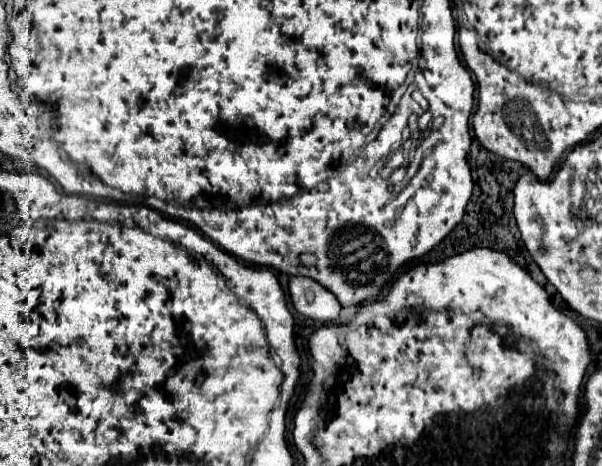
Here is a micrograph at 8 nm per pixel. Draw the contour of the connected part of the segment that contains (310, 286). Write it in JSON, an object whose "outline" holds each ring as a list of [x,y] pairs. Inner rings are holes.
{"outline":[[[293,276],[289,280],[289,292],[291,292],[293,306],[299,314],[319,322],[335,322],[339,318],[341,306],[337,298],[315,280]]]}

